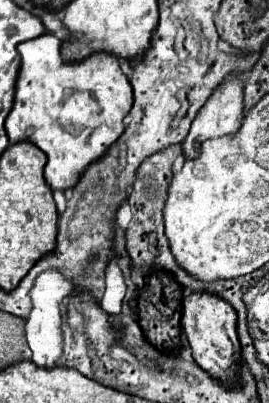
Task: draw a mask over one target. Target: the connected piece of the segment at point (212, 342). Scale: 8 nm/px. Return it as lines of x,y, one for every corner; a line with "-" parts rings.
190,292
182,302
182,330
188,336
196,364
210,376
222,382
236,382
240,358
240,342
236,334
236,312
234,308
212,292

